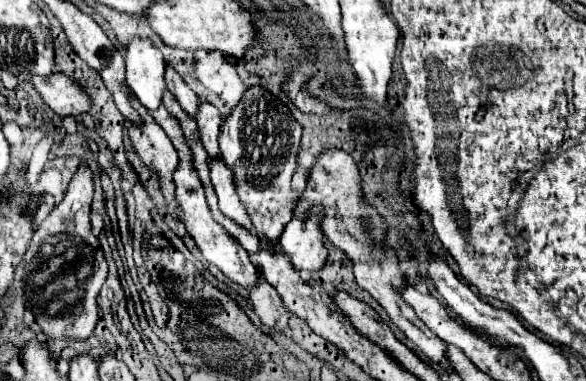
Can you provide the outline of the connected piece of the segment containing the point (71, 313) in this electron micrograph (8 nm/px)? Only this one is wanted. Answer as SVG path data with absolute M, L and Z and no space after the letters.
M82 160L68 184L64 200L40 224L24 254L24 298L34 308L36 322L46 336L84 340L90 338L98 322L96 296L106 280L108 264L100 240L92 234L90 226L92 194L92 170Z

